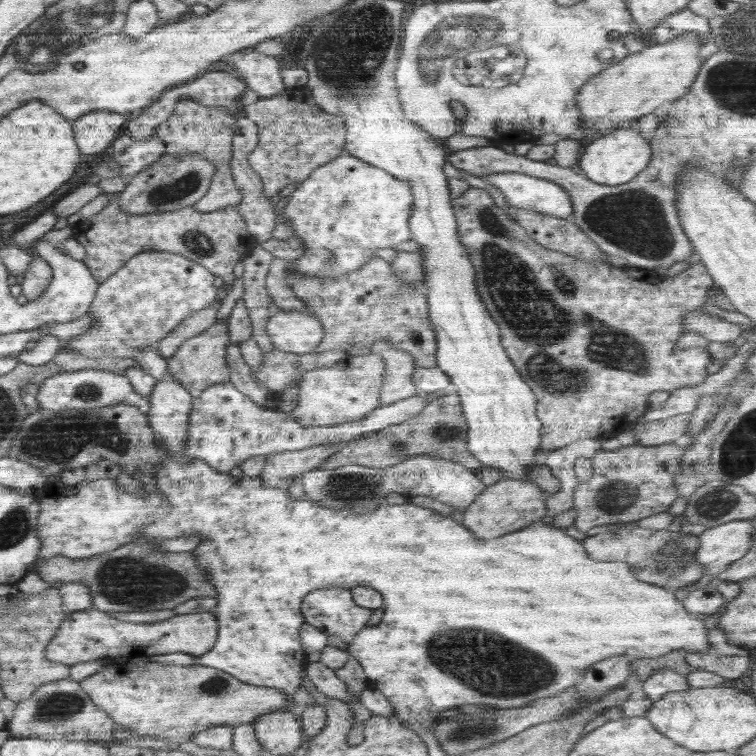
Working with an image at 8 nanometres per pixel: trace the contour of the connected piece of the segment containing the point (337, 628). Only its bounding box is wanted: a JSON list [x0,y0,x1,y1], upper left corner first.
[301,587,372,642]

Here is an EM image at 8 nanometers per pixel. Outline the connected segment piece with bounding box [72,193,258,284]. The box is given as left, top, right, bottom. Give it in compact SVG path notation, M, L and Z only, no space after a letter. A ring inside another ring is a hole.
M110 193L111 201L100 213L95 214L92 219L80 222L72 227L73 236L86 250L86 256L82 262L90 269L94 280L102 284L110 278L121 266L124 266L133 256L144 253L145 250L156 252L173 252L185 256L203 266L211 272L212 277L220 276L225 284L234 282L234 266L251 253L258 246L258 242L248 233L242 215L237 207L226 207L213 210L209 213L198 212L193 205L182 207L180 210L156 213L156 214L129 214L120 205L119 193Z

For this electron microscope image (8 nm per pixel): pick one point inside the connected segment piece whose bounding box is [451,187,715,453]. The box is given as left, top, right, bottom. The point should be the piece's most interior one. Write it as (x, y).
(557, 315)

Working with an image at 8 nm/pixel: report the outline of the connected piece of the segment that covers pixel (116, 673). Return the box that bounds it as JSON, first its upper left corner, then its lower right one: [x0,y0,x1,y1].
[80,666,288,742]

